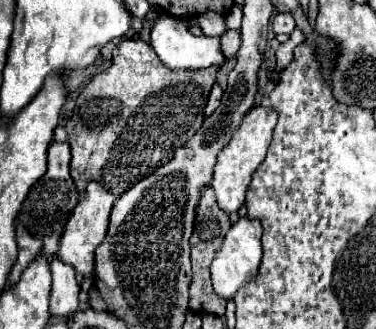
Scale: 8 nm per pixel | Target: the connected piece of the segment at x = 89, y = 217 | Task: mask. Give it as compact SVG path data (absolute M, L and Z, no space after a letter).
M93 182L87 184L85 194L79 198L77 206L73 208L73 214L69 214L69 220L65 222L65 232L61 234L61 246L57 248L57 258L65 264L71 264L81 276L93 276L95 268L95 248L103 242L109 226L109 214L113 206L115 196L101 188L101 184Z

